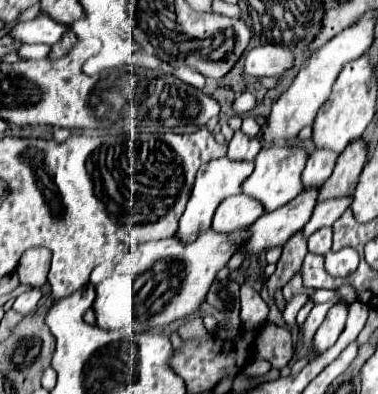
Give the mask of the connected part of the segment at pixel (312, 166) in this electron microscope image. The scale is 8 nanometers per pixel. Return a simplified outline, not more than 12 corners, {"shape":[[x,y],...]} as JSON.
{"shape":[[325,148],[309,156],[305,188],[323,184],[335,168],[337,152]]}

